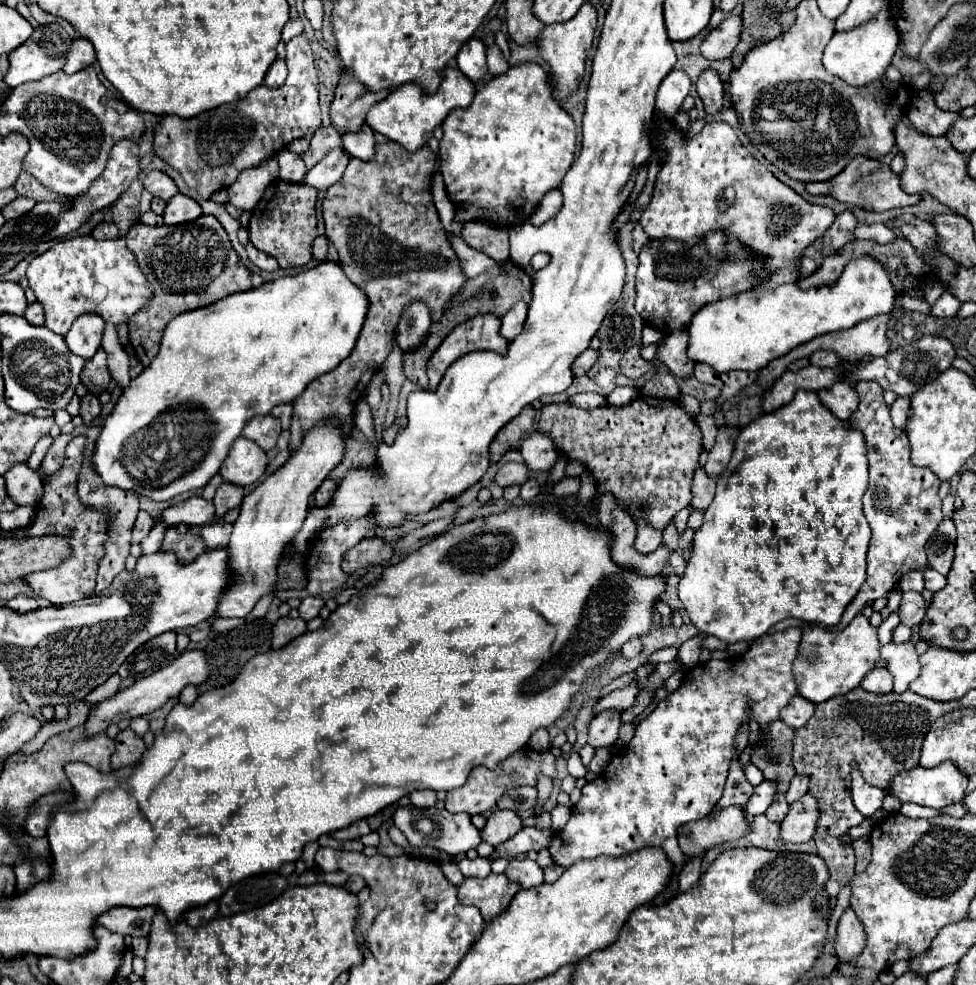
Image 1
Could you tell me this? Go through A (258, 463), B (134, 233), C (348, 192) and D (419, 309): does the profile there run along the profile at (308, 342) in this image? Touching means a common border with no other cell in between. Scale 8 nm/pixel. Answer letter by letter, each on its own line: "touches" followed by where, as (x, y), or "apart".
A: touches (228, 453)
B: touches (188, 311)
C: touches (356, 337)
D: apart

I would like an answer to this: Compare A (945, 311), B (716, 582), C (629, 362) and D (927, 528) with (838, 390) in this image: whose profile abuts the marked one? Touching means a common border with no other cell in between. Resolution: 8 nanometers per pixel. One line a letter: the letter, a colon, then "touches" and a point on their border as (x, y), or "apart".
A: apart
B: touches (829, 408)
C: apart
D: touches (858, 400)

